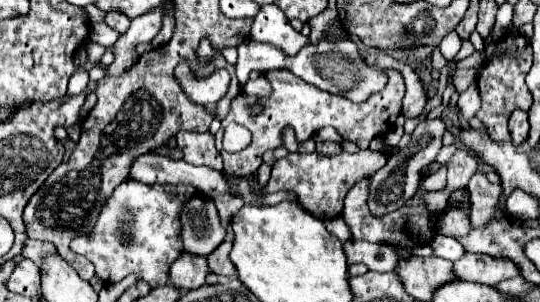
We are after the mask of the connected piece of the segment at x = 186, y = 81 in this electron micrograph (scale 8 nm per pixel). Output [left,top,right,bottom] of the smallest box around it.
[178,66,230,105]

